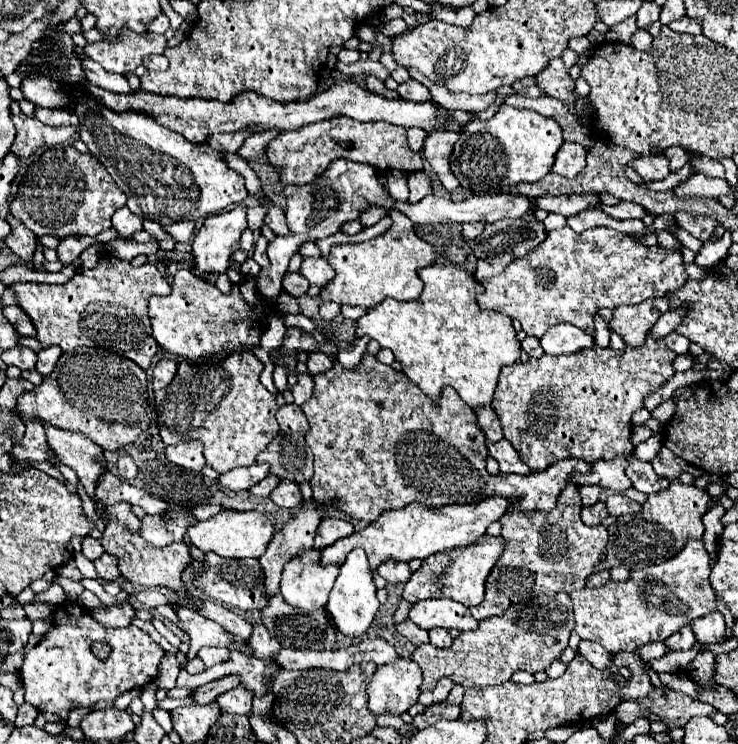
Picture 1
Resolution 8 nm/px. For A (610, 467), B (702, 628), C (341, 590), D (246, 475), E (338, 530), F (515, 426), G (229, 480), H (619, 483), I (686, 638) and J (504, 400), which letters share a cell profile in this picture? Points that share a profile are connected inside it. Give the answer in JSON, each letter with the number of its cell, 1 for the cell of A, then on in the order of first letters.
{"A":1,"B":2,"C":3,"D":4,"E":5,"F":6,"G":4,"H":1,"I":7,"J":6}

